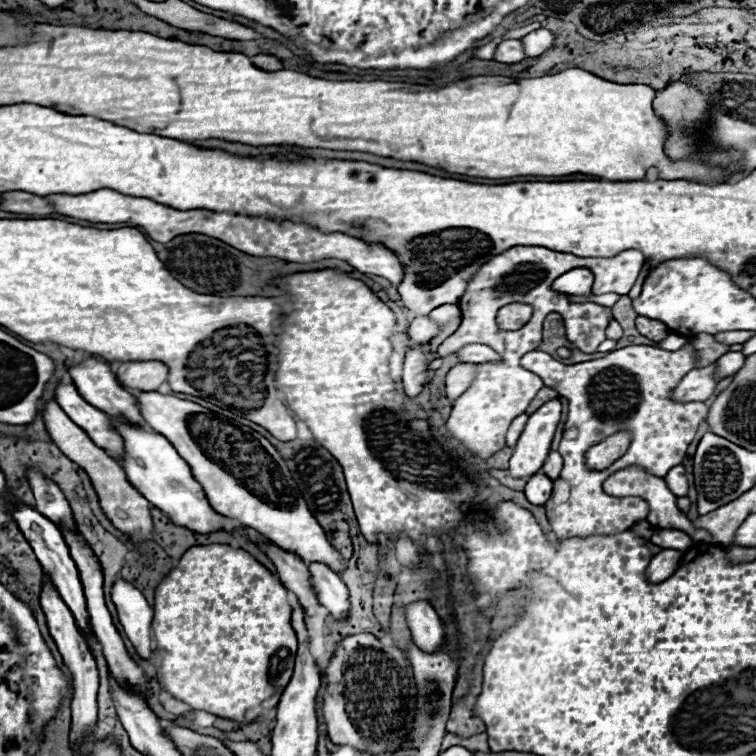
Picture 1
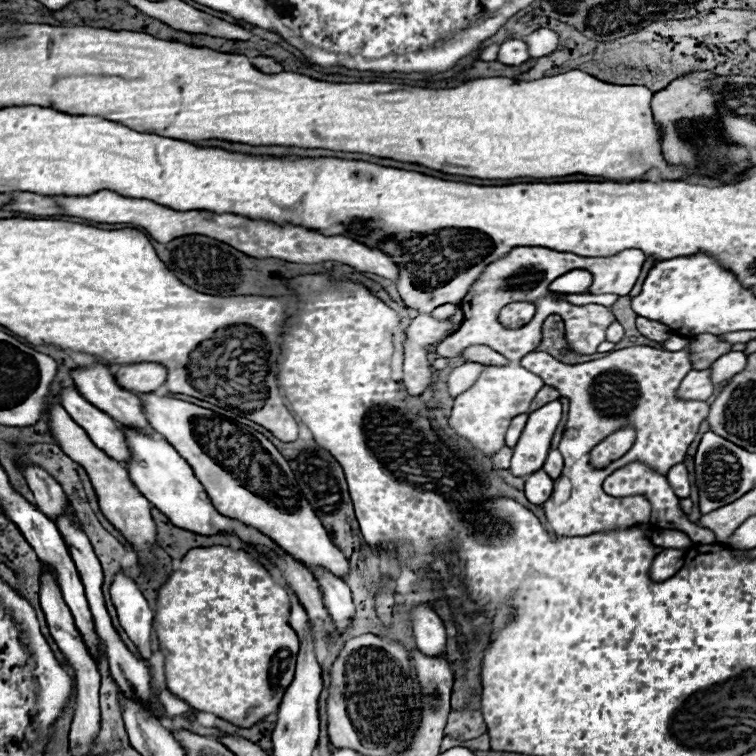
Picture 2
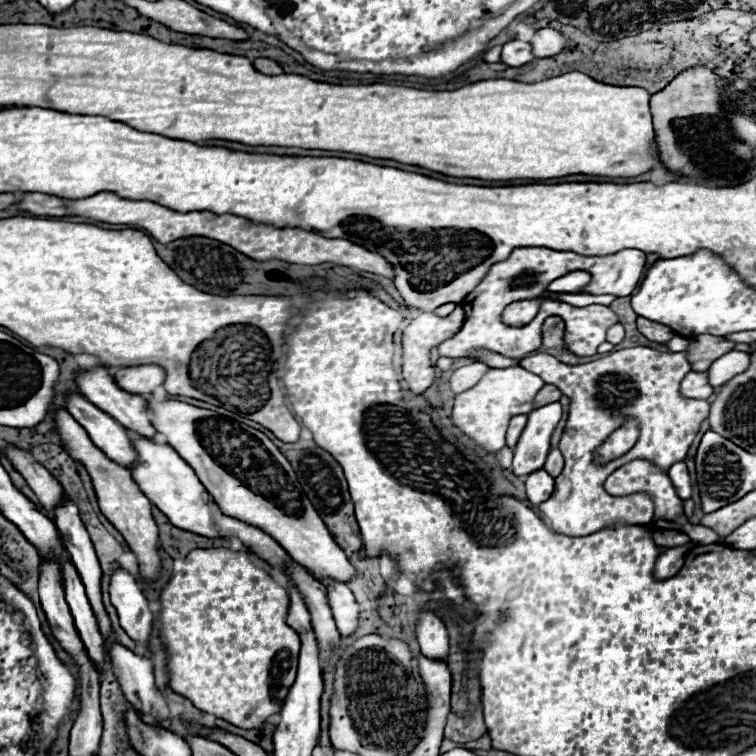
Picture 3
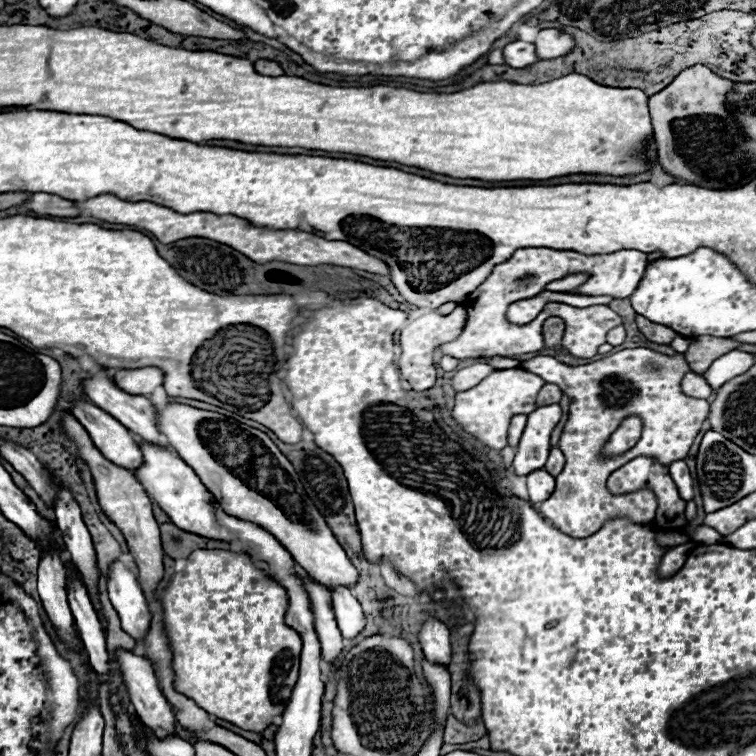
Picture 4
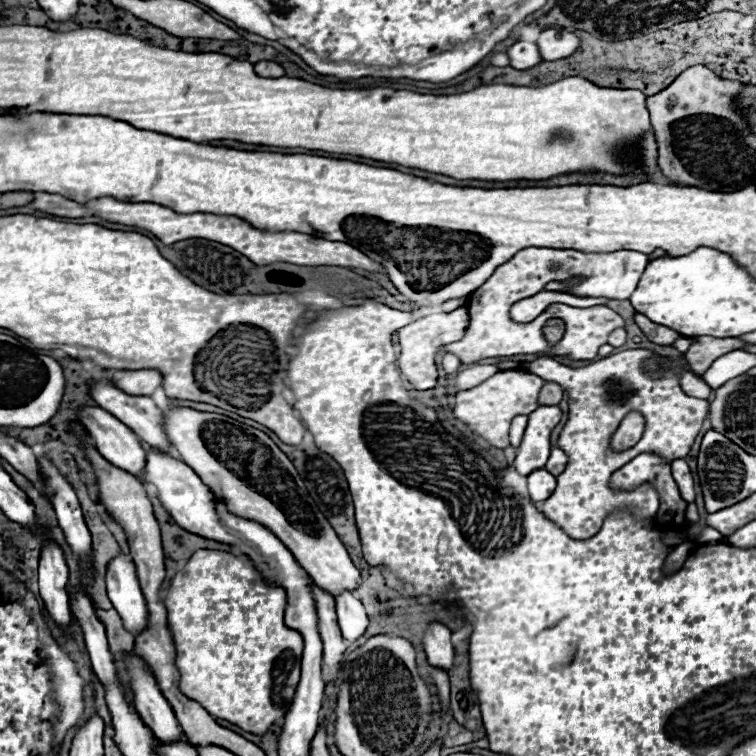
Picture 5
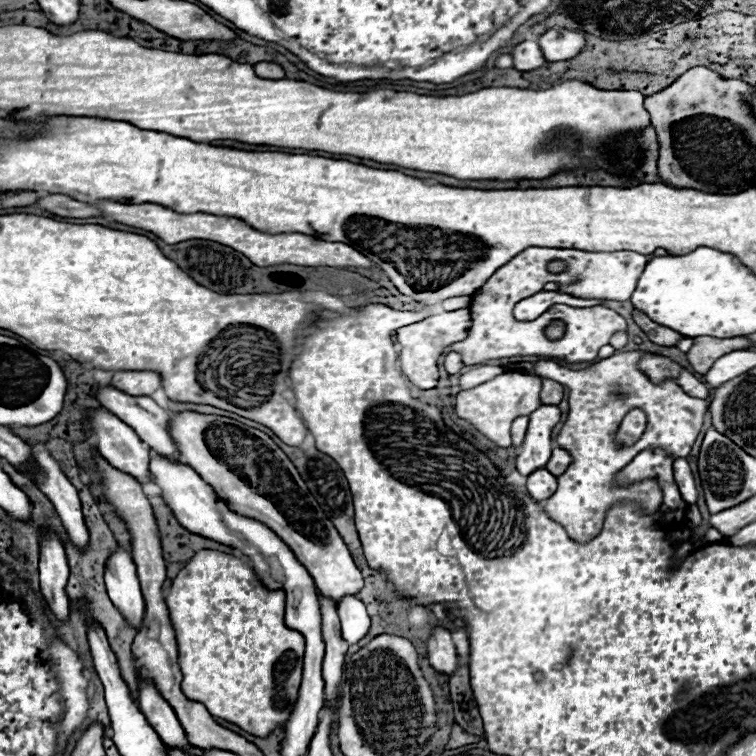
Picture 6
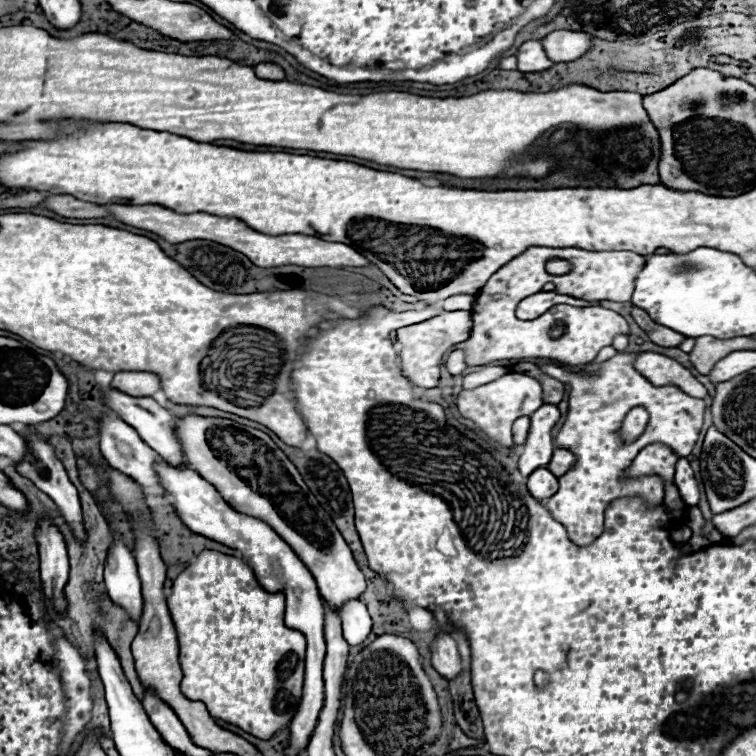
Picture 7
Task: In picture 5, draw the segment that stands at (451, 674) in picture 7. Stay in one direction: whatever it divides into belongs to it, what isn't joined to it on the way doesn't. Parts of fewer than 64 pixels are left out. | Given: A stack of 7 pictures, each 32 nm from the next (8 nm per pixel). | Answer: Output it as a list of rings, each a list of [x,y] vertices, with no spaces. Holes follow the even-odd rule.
[[[428,624],[426,636],[424,636],[424,650],[426,658],[434,668],[450,670],[454,666],[454,646],[450,642],[450,630],[442,624]]]

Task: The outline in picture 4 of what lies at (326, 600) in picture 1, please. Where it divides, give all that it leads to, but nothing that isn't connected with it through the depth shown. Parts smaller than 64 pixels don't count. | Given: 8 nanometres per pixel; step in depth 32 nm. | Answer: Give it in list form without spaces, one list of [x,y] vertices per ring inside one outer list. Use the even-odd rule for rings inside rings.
[[[336,588],[332,592],[332,600],[334,600],[336,622],[340,626],[342,636],[348,640],[354,640],[366,626],[366,618],[360,602],[352,596],[348,588]]]

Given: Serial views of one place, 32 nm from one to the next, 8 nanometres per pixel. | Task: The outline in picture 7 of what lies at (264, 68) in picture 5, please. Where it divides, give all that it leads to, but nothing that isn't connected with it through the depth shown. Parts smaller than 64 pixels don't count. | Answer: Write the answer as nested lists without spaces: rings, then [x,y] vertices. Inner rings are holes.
[[[258,64],[256,68],[256,76],[264,78],[264,80],[284,80],[284,70],[276,64]]]

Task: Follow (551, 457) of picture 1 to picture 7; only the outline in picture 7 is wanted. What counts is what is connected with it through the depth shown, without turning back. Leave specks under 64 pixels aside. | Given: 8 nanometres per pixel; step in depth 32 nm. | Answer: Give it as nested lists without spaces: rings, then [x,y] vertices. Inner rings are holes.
[[[554,450],[554,456],[552,456],[552,462],[548,464],[548,468],[556,474],[556,476],[562,476],[570,470],[570,466],[574,464],[574,454],[568,452],[568,450]]]

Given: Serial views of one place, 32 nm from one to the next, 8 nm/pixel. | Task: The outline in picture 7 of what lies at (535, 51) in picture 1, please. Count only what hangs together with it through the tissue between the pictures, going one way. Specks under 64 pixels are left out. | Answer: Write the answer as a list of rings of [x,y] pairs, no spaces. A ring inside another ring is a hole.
[[[556,30],[542,38],[542,46],[554,62],[574,62],[592,48],[592,36],[584,32]]]

